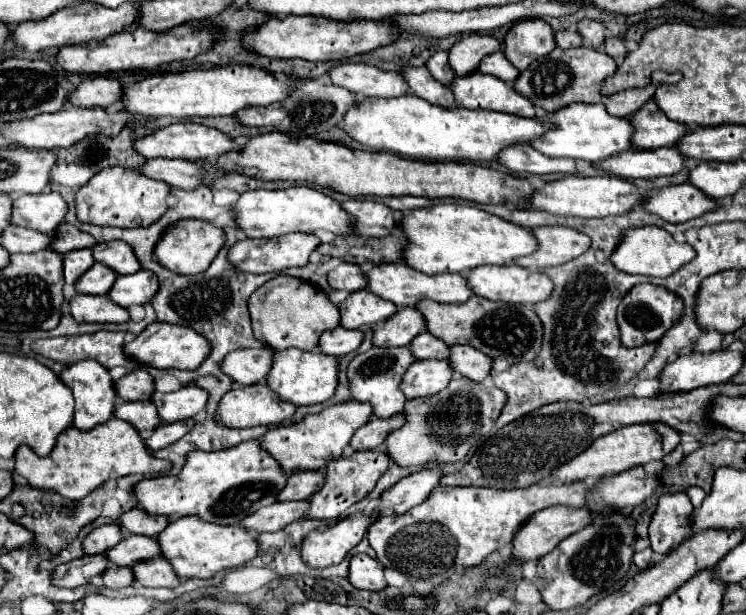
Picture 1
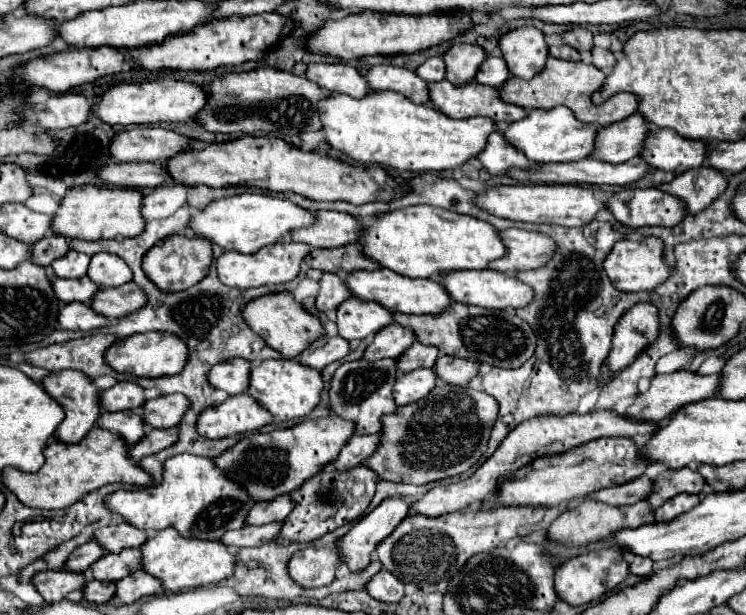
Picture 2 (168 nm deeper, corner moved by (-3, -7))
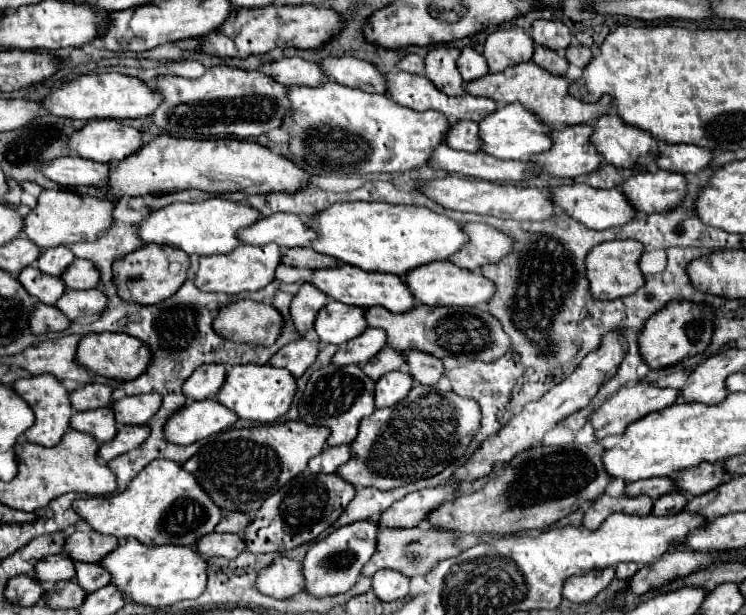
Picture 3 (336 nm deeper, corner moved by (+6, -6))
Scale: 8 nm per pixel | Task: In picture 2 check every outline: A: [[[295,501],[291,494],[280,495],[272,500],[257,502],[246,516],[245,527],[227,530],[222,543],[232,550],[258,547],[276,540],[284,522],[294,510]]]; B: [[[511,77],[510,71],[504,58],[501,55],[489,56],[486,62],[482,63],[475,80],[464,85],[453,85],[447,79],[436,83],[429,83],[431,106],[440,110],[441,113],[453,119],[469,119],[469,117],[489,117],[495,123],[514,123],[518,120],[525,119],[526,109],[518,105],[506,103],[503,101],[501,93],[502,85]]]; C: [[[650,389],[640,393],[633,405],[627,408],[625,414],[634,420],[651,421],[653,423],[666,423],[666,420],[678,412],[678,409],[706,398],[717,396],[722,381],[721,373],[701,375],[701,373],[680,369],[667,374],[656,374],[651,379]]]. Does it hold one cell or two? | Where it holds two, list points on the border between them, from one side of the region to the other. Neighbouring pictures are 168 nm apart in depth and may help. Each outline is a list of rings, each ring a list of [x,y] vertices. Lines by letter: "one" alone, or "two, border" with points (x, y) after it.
A: two, border (281, 522), (275, 520), (262, 524), (246, 524)
B: two, border (474, 80), (493, 86), (498, 90)
C: one

